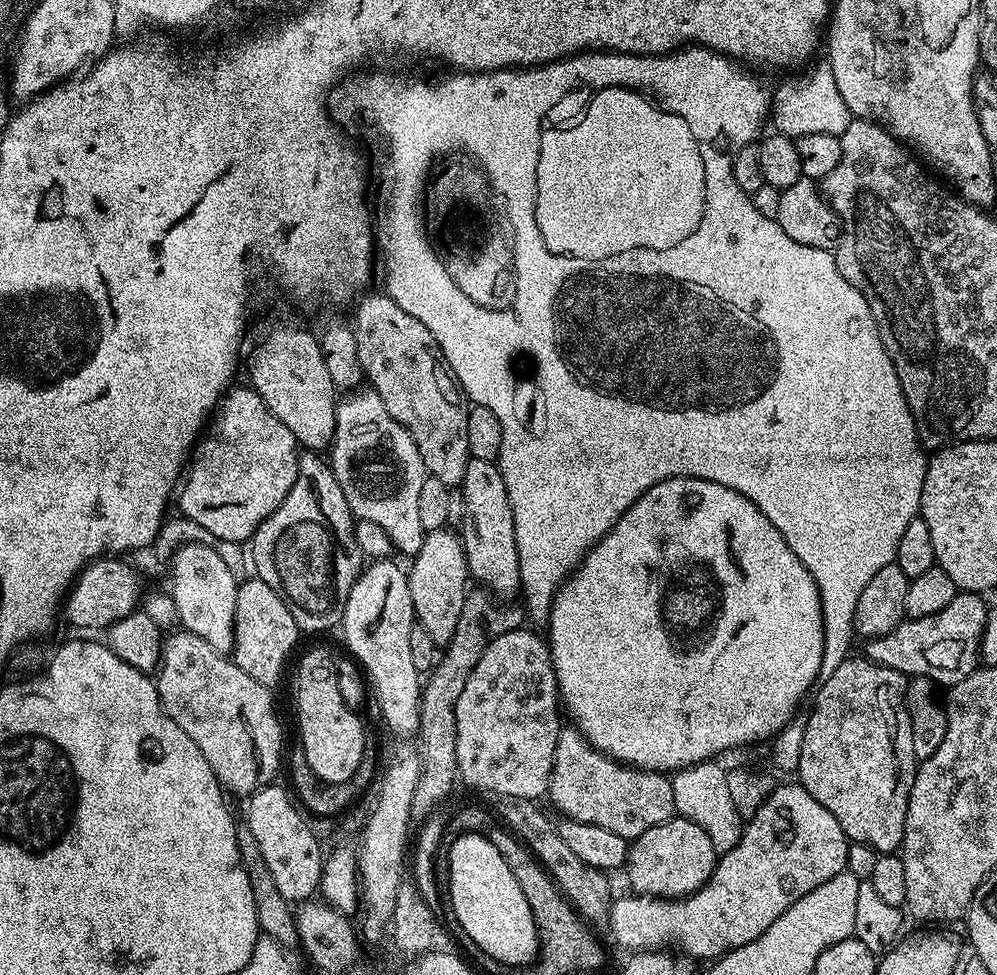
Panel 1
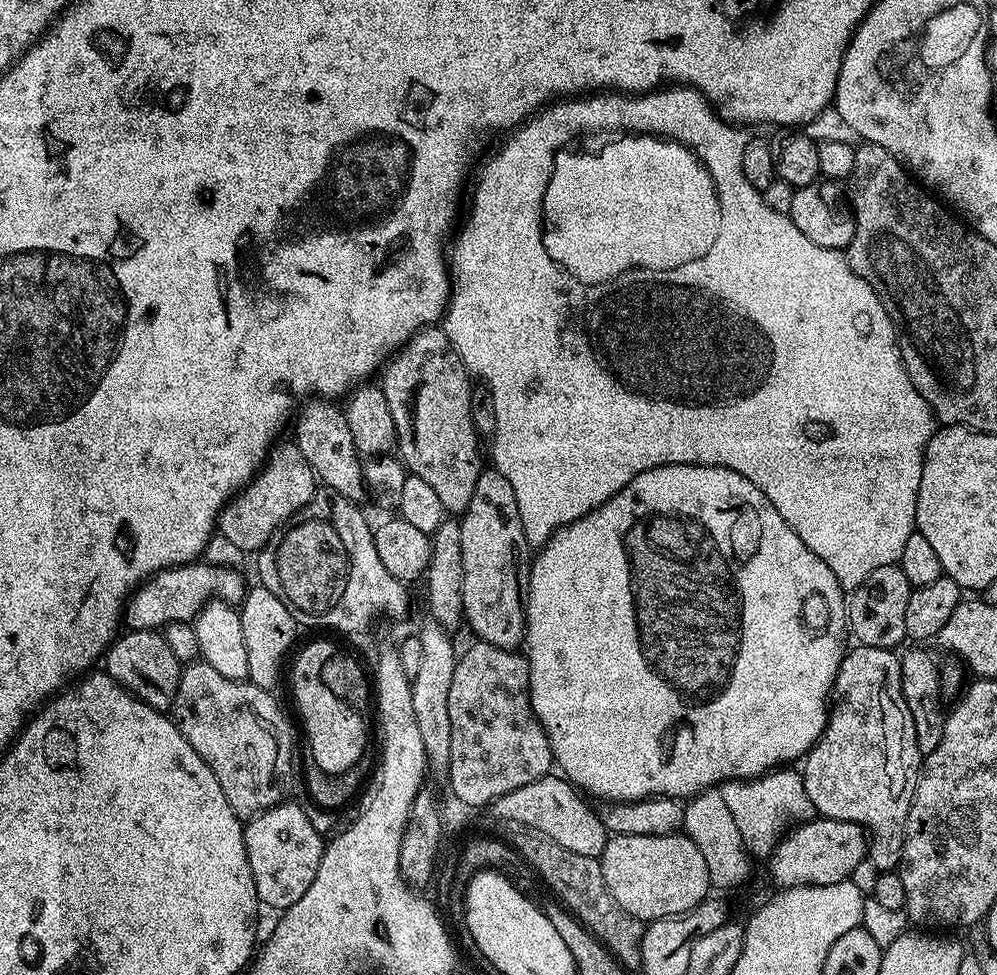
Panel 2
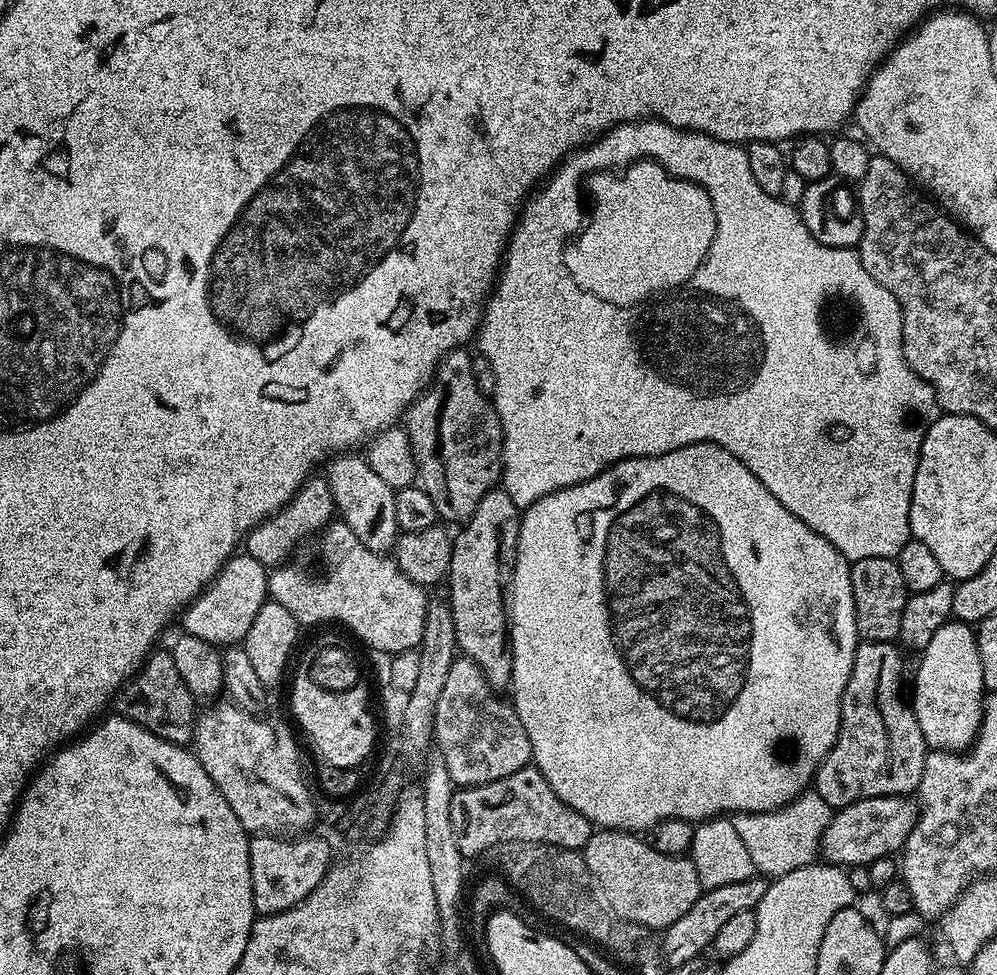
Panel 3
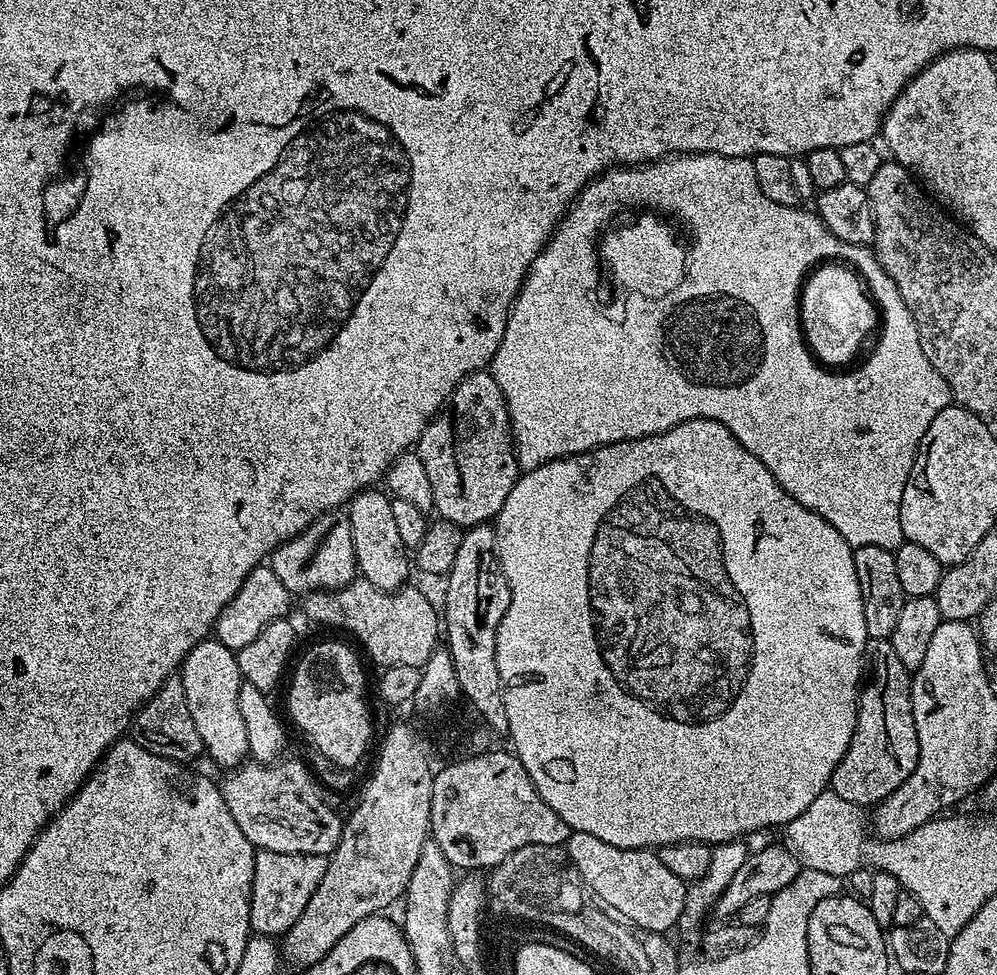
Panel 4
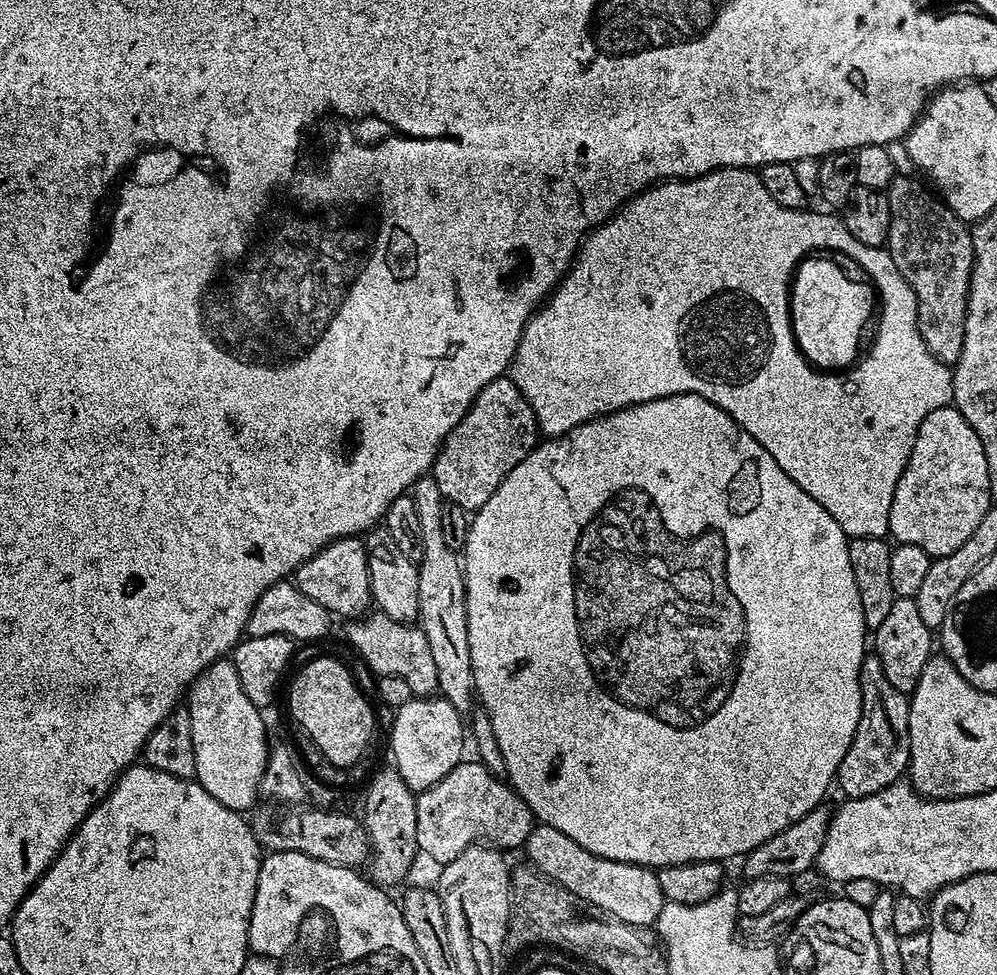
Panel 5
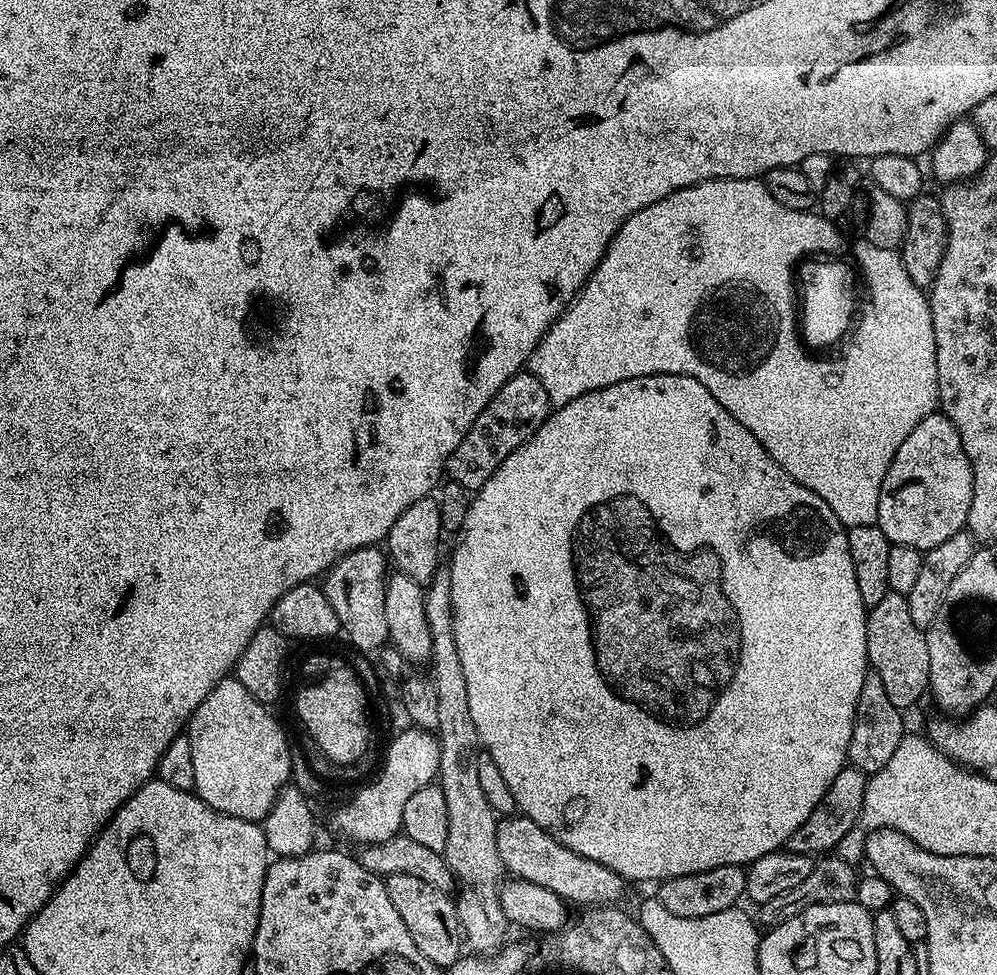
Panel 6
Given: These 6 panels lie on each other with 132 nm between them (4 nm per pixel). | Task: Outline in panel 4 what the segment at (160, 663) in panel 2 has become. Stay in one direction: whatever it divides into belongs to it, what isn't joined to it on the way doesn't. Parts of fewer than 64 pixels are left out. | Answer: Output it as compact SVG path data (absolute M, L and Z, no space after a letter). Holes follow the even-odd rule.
M179 675L169 676L168 681L136 709L130 721L130 736L138 742L138 746L142 746L142 750L150 750L150 754L158 754L158 758L173 760L185 766L191 765L191 760L205 755L202 737L194 727L194 718L190 718L190 706L186 706L186 690Z

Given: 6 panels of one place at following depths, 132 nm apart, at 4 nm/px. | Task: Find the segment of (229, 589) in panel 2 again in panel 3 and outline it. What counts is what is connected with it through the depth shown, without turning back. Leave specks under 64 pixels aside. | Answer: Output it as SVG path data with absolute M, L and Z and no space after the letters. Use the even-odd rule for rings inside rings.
M233 554L221 566L219 574L208 583L207 588L184 609L183 635L202 638L202 642L217 646L239 645L246 638L258 610L262 610L265 600L269 599L268 573L269 569L258 562L258 558Z

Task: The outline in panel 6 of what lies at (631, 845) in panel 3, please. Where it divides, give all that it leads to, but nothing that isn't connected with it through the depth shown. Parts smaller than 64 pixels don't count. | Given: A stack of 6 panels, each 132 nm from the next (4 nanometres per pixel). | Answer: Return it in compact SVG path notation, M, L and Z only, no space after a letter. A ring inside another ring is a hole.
M513 814L497 819L496 837L498 838L498 858L502 858L504 871L509 877L534 882L534 886L546 886L546 890L554 890L554 894L558 894L569 905L612 906L620 902L624 896L626 881L621 876L590 858L582 858L578 854L574 854L574 850L562 846L562 842L558 842L550 834L546 834L546 830L542 830L542 826L538 826L538 822L534 822L528 816Z

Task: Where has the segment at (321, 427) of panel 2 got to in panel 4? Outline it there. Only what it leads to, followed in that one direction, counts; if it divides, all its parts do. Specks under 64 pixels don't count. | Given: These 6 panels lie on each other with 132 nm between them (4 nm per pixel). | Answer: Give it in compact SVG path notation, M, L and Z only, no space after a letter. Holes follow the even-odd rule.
M365 490L352 497L346 508L346 515L350 522L350 535L354 538L354 554L359 575L366 582L378 586L378 590L394 592L409 583L410 550L398 535L396 519L390 511L392 500L383 491L376 491L380 490Z

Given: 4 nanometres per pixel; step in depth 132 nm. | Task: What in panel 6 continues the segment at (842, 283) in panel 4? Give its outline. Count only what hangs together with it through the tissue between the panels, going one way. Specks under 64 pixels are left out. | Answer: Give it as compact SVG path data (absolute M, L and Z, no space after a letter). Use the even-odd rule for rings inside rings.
M854 238L854 254L836 248L811 248L804 252L804 266L798 270L796 286L796 330L802 346L818 358L844 356L850 344L856 344L868 312L876 308L872 300L872 284L868 284L868 272L864 272L864 260L860 260L859 239Z

